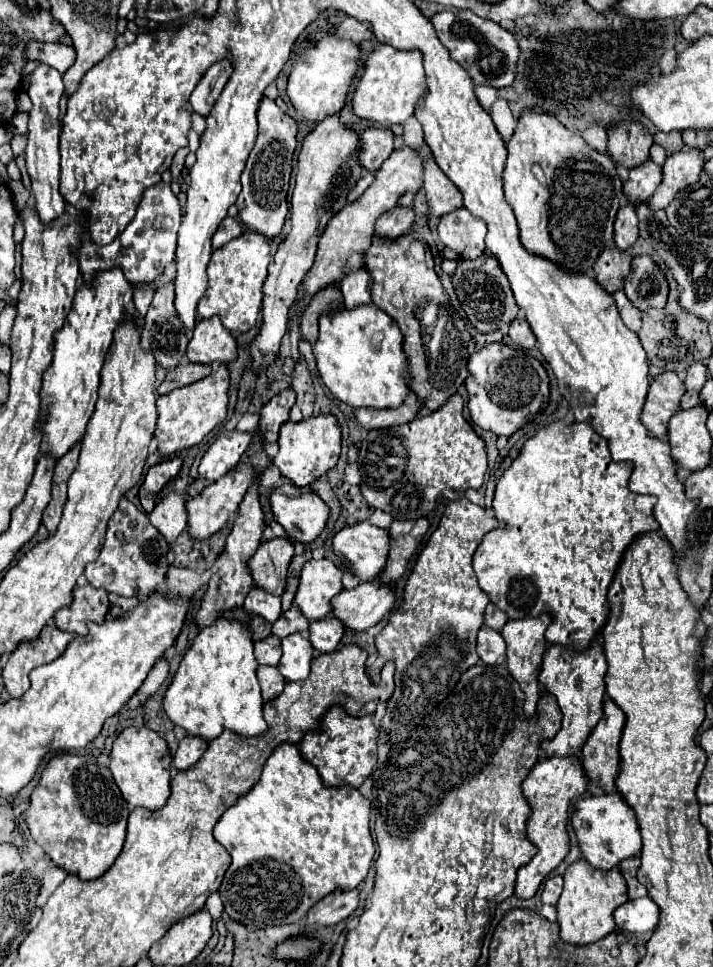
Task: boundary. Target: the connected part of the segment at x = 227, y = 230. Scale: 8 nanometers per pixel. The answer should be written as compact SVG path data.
M226 217L226 219L220 223L218 231L214 233L212 247L214 247L214 249L218 249L218 247L226 245L228 241L232 241L234 237L240 237L240 233L242 233L242 225L240 225L234 217Z

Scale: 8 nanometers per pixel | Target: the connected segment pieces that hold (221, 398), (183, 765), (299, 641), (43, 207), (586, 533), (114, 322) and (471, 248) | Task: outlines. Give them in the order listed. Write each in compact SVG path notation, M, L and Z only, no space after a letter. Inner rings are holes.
M222 365L210 377L204 377L196 381L194 385L186 385L180 389L174 389L168 395L158 397L158 425L154 431L154 437L158 439L160 455L178 453L182 449L188 449L192 445L198 445L218 423L226 419L226 407L228 407L228 369Z
M184 737L172 757L172 765L178 769L178 771L184 771L184 769L190 769L200 757L202 753L206 751L208 743L202 743L200 737Z
M294 633L282 639L282 659L276 665L280 675L290 681L302 681L310 673L310 661L314 657L314 649L310 649L310 641L304 635Z
M40 63L30 75L28 97L32 101L32 109L28 113L28 147L26 147L26 167L32 181L32 195L36 201L36 213L42 223L50 223L58 219L64 209L64 199L58 191L60 181L60 153L58 153L58 137L60 137L60 97L64 93L62 75L50 65Z
M556 421L524 443L518 459L498 479L494 493L492 507L496 519L504 521L506 527L486 533L472 557L480 589L508 619L548 613L552 617L552 627L546 633L550 645L566 645L576 651L590 647L592 639L608 621L610 605L606 593L624 551L636 537L658 529L658 521L652 515L654 497L630 493L628 477L630 463L612 461L608 441L590 423L564 427L562 421Z
M110 269L110 273L98 273L94 289L86 289L86 285L82 285L76 291L64 327L54 337L54 359L50 369L46 369L42 381L40 419L44 423L40 427L40 453L60 459L70 451L70 447L82 441L98 399L100 371L106 351L112 343L112 333L122 323L122 319L132 319L134 313L136 309L132 301L132 287L126 285L120 269Z
M462 207L440 219L438 237L446 247L454 249L460 259L476 259L486 247L486 223L478 217L472 217L470 211Z

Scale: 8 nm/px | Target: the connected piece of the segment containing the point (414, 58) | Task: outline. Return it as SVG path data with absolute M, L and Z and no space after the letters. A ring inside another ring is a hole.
M378 45L364 59L364 73L356 85L352 97L352 111L356 117L374 121L382 127L394 123L404 123L414 115L416 101L426 93L422 53L418 51L398 51L390 45Z

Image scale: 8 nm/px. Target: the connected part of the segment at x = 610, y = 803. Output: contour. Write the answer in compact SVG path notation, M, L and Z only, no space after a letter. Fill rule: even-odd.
M618 793L590 795L590 797L578 799L574 805L574 813L570 817L570 825L576 833L582 859L586 859L594 869L608 871L608 869L616 867L620 861L640 853L642 839L638 833L636 815Z

